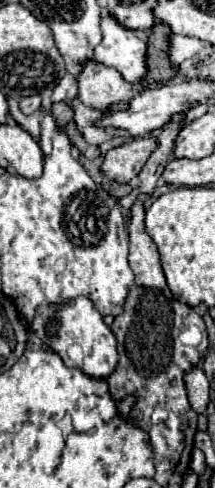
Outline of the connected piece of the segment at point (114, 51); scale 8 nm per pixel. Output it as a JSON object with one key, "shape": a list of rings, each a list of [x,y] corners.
{"shape":[[[112,16],[102,18],[102,42],[94,50],[94,60],[116,68],[136,90],[146,76],[146,36],[120,26]]]}

